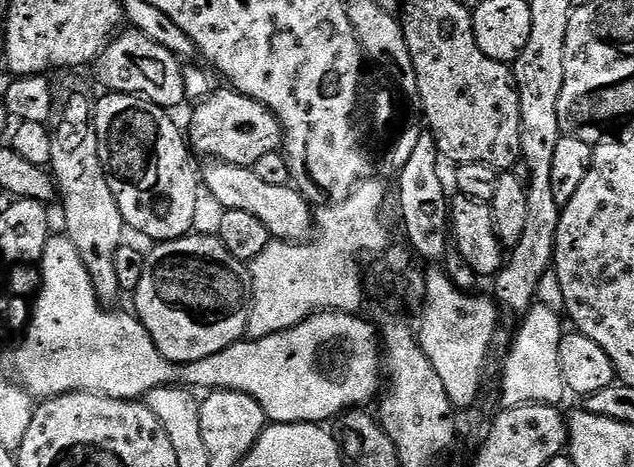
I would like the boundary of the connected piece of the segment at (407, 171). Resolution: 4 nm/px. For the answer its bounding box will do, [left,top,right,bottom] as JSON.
[397,136,449,262]

